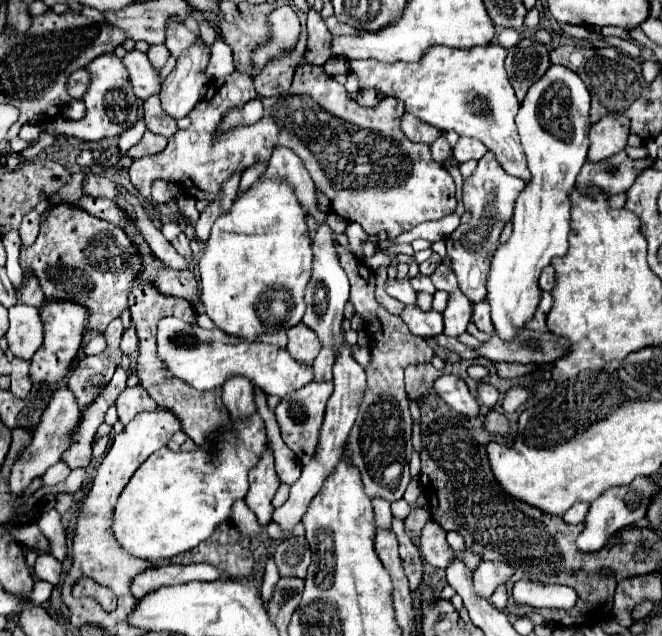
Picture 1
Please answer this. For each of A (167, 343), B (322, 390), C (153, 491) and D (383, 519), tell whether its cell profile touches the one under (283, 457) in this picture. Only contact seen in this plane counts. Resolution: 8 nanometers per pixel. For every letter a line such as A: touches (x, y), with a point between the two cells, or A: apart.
A: touches (260, 389)
B: touches (283, 440)
C: touches (264, 427)
D: apart

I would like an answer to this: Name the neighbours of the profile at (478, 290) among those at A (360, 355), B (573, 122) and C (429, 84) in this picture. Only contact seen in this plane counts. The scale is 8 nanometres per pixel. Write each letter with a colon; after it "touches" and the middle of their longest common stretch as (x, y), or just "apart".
A: apart
B: touches (489, 271)
C: touches (504, 170)

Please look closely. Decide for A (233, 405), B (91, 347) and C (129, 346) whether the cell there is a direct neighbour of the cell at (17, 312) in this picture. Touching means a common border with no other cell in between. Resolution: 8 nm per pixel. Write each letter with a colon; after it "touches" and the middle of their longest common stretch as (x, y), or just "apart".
A: apart
B: apart
C: apart

